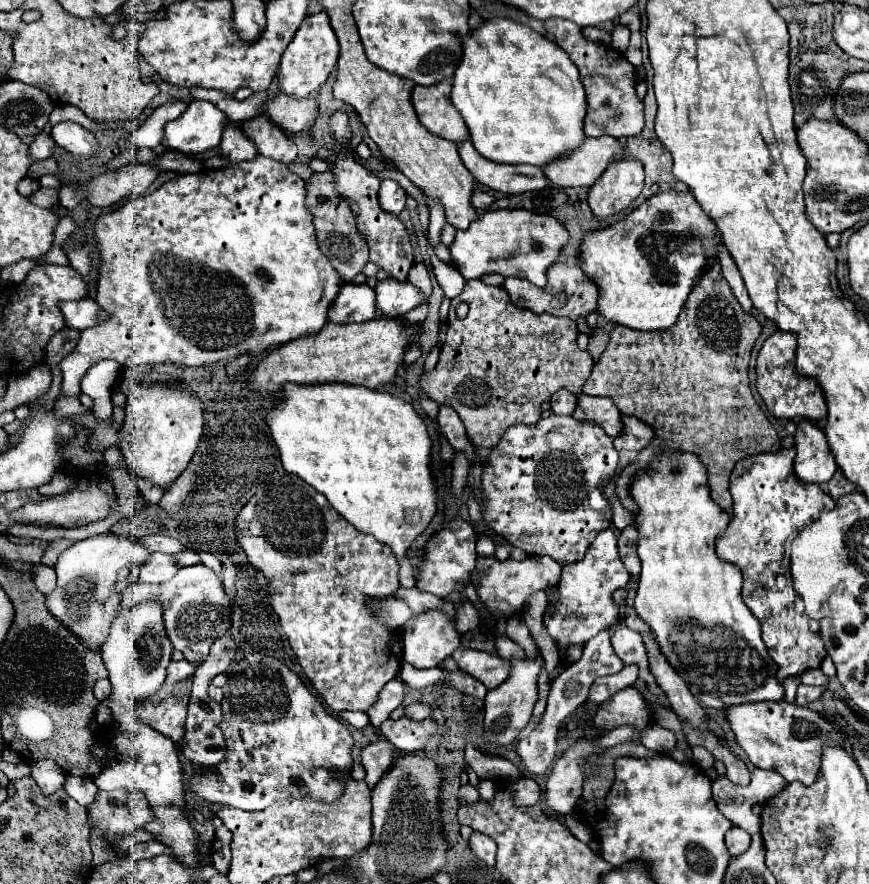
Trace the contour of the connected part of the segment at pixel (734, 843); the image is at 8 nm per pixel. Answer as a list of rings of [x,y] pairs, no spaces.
[[[732,828],[726,834],[726,848],[730,852],[730,856],[740,856],[742,852],[746,852],[750,846],[750,834],[746,834],[742,828]]]

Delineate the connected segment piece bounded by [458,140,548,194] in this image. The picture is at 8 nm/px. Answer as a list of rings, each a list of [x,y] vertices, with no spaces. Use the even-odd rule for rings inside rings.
[[[470,140],[458,146],[460,158],[470,174],[484,186],[502,194],[524,194],[532,190],[546,188],[546,176],[538,166],[502,166],[500,162],[490,162],[482,158]]]

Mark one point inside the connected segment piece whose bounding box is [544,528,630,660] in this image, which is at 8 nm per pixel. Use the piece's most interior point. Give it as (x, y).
(584, 607)

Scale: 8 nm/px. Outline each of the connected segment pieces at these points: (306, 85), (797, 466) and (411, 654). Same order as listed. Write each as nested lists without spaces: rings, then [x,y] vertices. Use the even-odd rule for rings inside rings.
[[[316,12],[316,14],[306,16],[304,22],[300,24],[298,32],[294,34],[292,42],[288,44],[288,48],[282,54],[280,78],[278,78],[280,90],[286,90],[286,94],[298,94],[298,98],[312,94],[326,82],[330,70],[336,66],[338,52],[340,52],[340,46],[338,46],[334,30],[328,24],[326,14]]]
[[[800,420],[794,434],[794,446],[794,470],[802,482],[822,484],[832,478],[836,472],[836,462],[830,454],[826,436],[818,426],[814,426],[810,420]]]
[[[426,612],[402,626],[402,658],[414,668],[434,668],[460,646],[460,634],[446,614]]]

